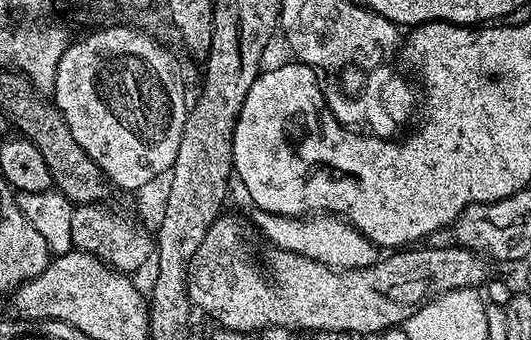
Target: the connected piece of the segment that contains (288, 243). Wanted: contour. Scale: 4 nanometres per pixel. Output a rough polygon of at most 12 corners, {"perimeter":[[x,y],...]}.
{"perimeter":[[261,213],[257,228],[277,250],[351,267],[381,251],[334,214]]}

